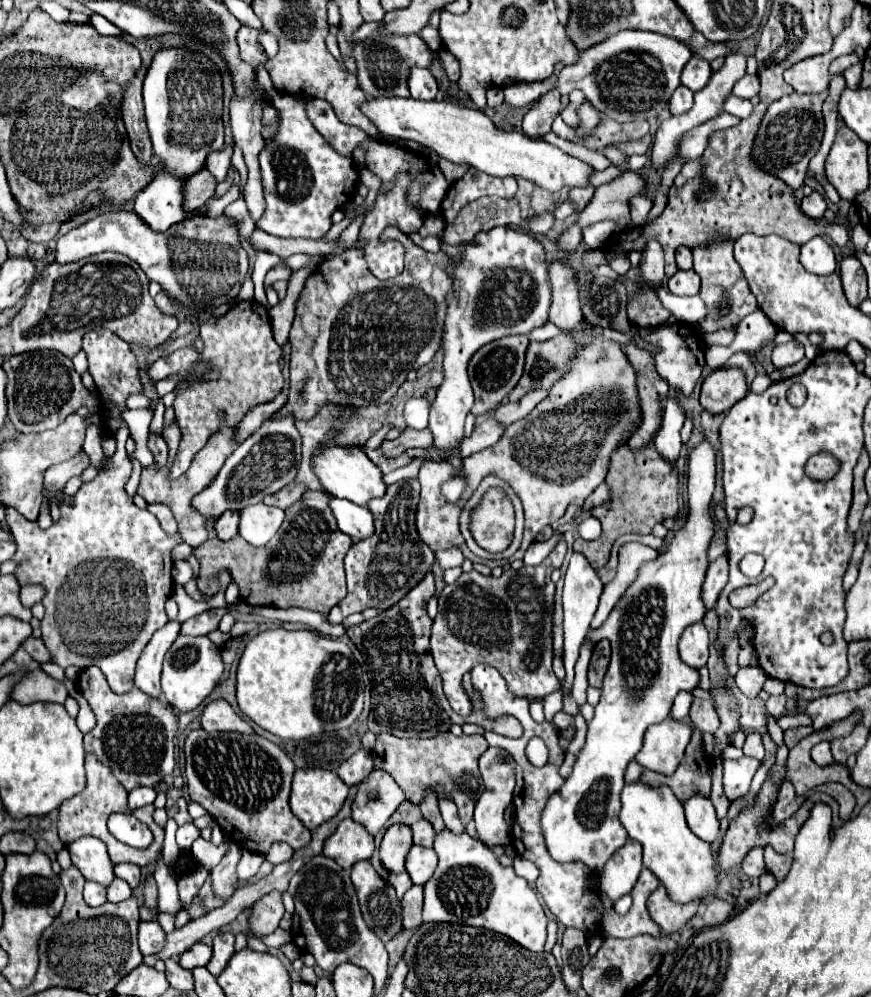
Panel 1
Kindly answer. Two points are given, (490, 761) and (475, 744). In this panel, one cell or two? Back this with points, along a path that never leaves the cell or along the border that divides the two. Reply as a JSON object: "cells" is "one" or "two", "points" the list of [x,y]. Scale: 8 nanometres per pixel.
{"cells":"two","points":[[473,822],[476,801],[485,789],[481,780],[479,760],[489,746]]}

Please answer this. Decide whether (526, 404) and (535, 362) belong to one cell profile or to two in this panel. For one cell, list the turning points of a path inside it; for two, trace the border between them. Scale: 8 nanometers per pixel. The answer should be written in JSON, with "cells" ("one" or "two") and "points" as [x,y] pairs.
{"cells":"two","points":[[507,400],[509,402],[516,402],[519,401],[524,395],[526,395],[526,393],[529,393],[530,391],[538,389],[549,390]]}

